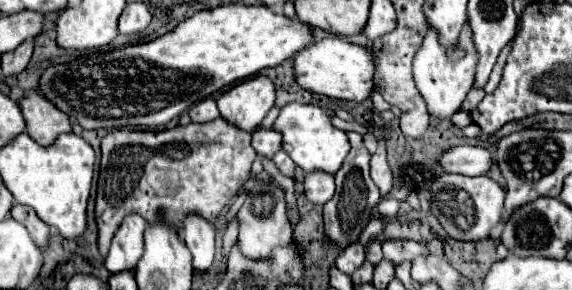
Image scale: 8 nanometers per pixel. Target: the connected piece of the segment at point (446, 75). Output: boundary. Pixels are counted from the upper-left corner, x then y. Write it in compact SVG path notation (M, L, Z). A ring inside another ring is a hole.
M464 24L460 36L460 48L466 50L466 56L460 60L450 60L446 56L446 50L442 48L440 40L438 40L438 32L434 28L428 30L420 50L414 56L414 80L416 86L420 90L420 94L426 100L428 112L436 118L444 118L444 116L452 116L458 106L464 102L468 90L474 86L474 74L476 74L476 64L478 64L478 50L474 46L474 38L472 38L472 28L470 24ZM464 40L464 44L462 44Z

